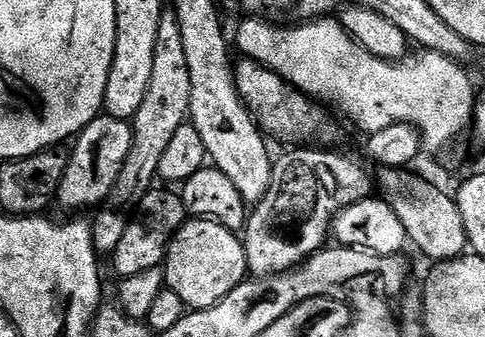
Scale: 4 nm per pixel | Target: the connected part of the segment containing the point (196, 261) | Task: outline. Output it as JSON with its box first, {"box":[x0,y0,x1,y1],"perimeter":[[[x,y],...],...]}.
{"box":[165,217,248,311],"perimeter":[[[191,217],[172,240],[165,260],[166,271],[169,290],[177,293],[188,309],[200,311],[217,305],[221,297],[233,293],[248,278],[247,250],[236,232],[208,219]]]}

